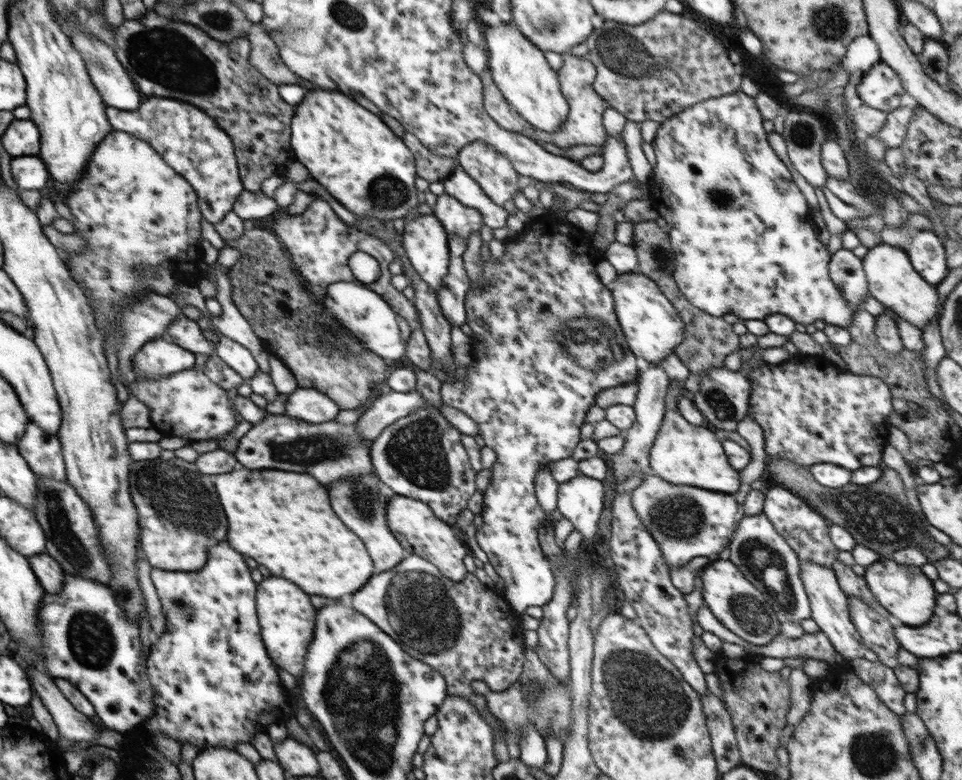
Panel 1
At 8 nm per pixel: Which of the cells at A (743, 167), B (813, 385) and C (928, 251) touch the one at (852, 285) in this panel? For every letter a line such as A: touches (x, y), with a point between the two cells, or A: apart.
A: touches (837, 286)
B: apart
C: apart

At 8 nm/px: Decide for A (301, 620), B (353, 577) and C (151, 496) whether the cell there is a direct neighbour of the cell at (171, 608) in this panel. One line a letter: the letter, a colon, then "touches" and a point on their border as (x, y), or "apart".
A: touches (260, 627)
B: touches (235, 549)
C: touches (195, 569)

